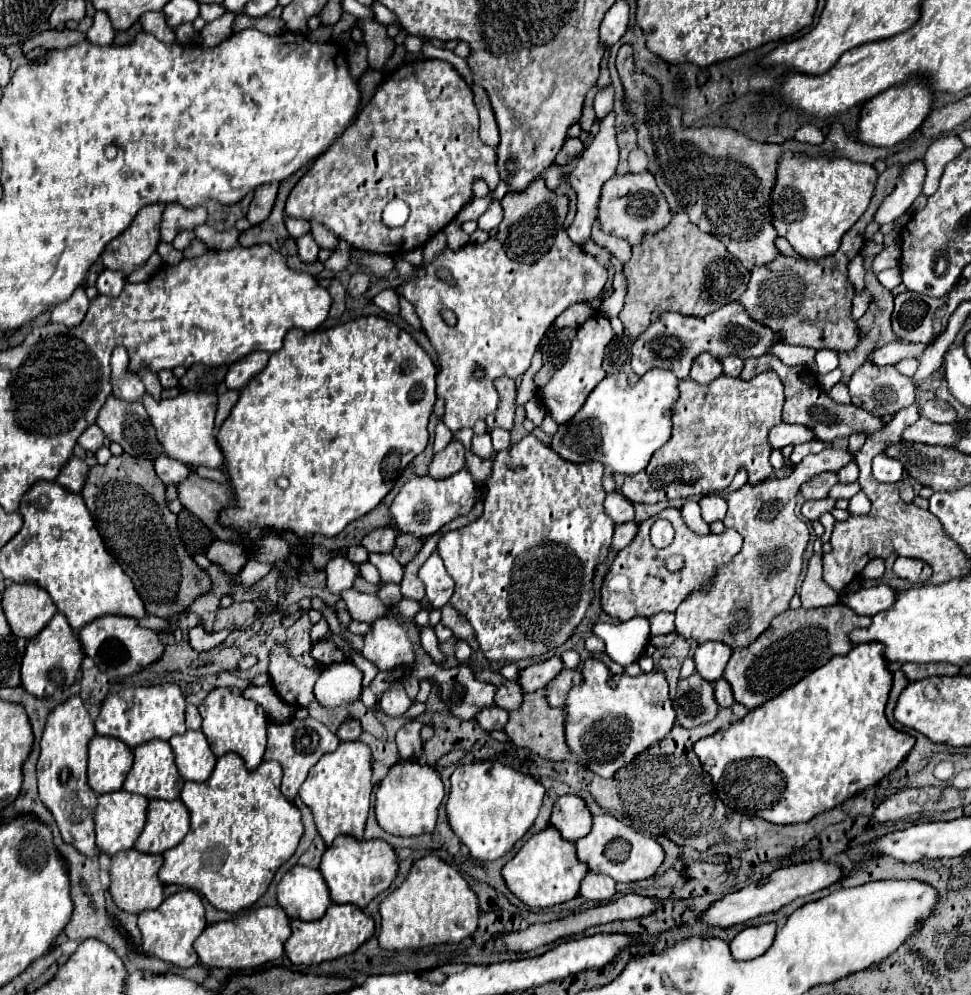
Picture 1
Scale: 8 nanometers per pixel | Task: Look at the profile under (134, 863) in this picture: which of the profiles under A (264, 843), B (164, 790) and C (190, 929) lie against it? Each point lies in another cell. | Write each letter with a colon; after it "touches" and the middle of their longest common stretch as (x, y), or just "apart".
A: touches (159, 870)
B: apart
C: touches (153, 908)

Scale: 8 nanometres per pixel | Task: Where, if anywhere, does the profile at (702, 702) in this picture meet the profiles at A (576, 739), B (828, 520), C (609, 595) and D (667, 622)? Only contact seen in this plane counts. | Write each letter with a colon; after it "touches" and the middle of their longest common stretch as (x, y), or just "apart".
A: touches (674, 710)
B: apart
C: apart
D: apart

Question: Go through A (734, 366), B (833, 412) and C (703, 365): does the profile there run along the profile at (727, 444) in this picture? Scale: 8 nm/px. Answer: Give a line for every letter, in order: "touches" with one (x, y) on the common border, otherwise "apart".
A: touches (730, 376)
B: touches (781, 383)
C: touches (702, 383)

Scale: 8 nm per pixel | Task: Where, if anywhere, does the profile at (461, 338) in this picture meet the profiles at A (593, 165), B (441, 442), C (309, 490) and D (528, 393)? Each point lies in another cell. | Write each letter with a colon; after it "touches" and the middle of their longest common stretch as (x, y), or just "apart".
A: touches (573, 241)
B: touches (447, 426)
C: touches (436, 385)
D: touches (530, 361)

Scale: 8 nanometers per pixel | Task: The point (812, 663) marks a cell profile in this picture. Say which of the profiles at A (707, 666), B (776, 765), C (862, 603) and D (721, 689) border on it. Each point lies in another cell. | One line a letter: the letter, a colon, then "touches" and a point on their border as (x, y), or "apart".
A: touches (727, 663)
B: touches (801, 679)
C: touches (853, 610)
D: touches (731, 688)

